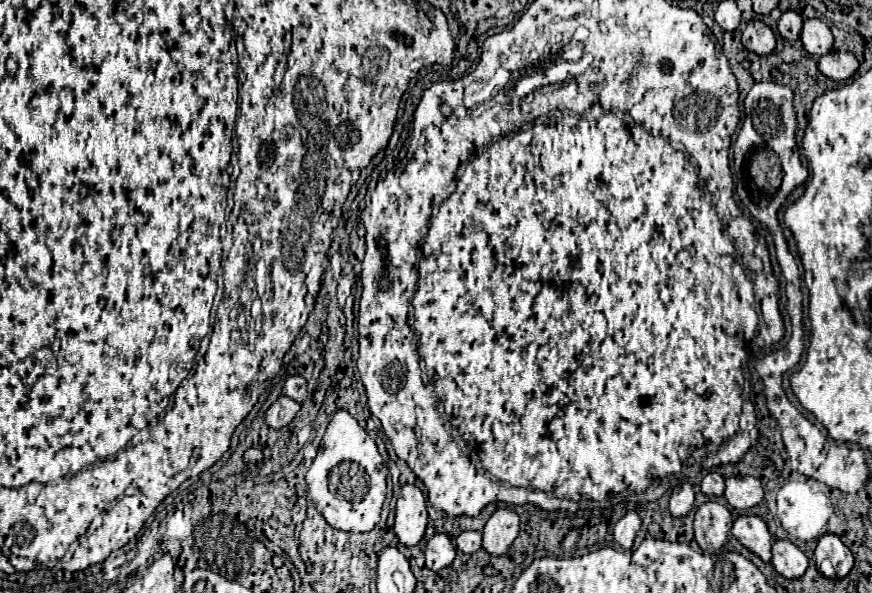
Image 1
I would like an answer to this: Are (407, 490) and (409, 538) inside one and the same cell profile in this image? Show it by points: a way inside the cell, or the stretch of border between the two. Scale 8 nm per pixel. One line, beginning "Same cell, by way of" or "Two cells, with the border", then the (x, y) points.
Same cell, by way of (415, 514)

